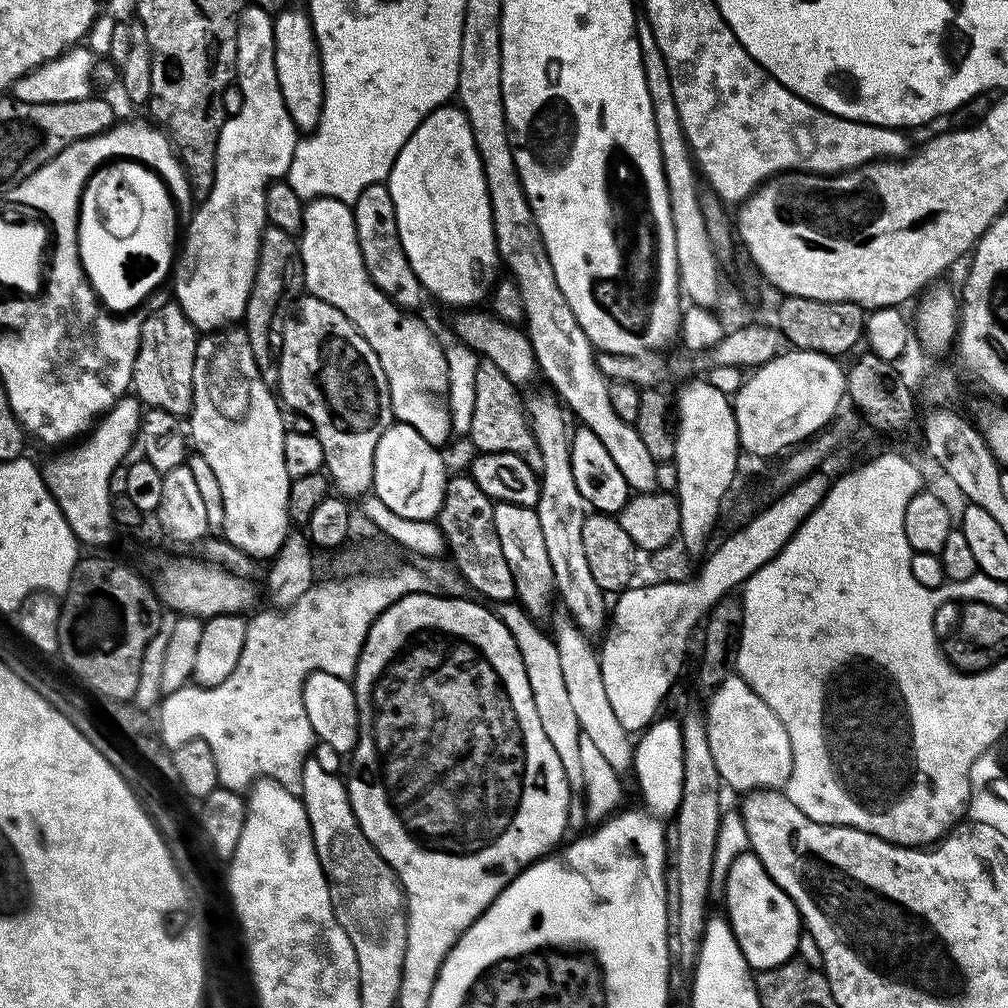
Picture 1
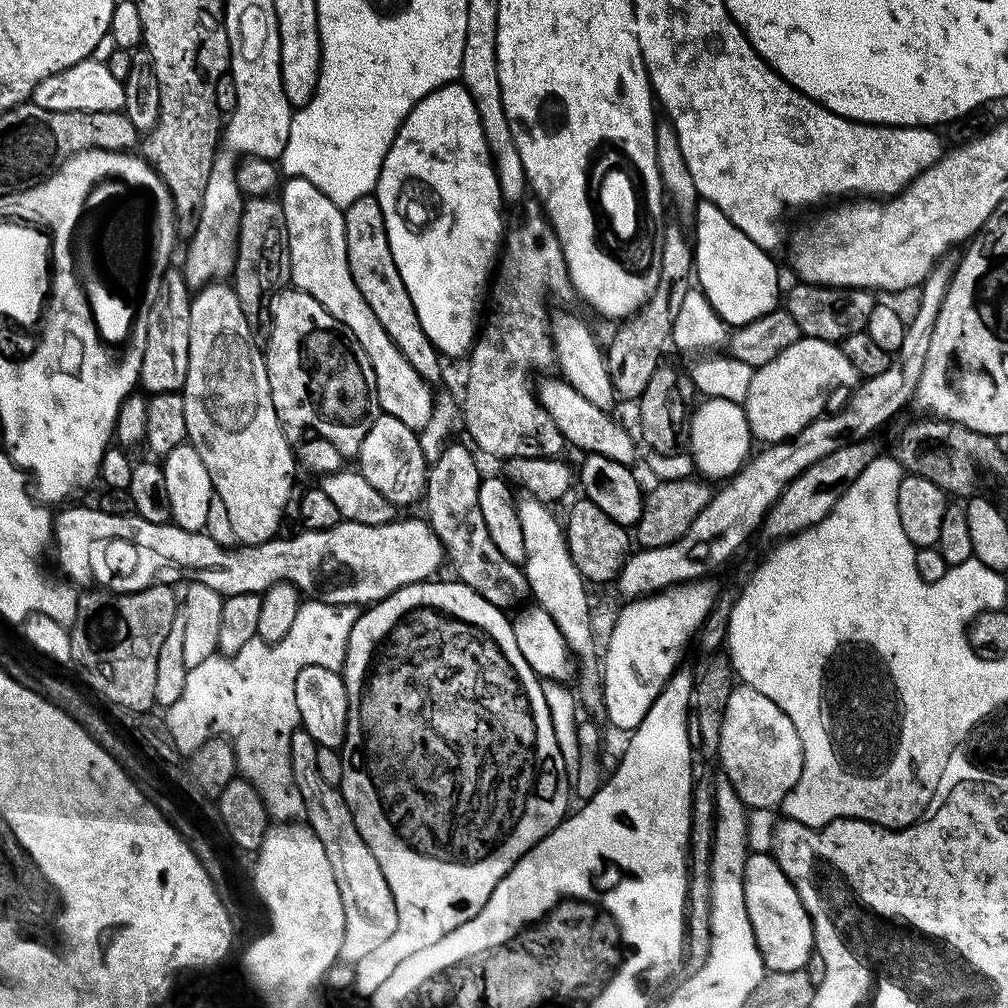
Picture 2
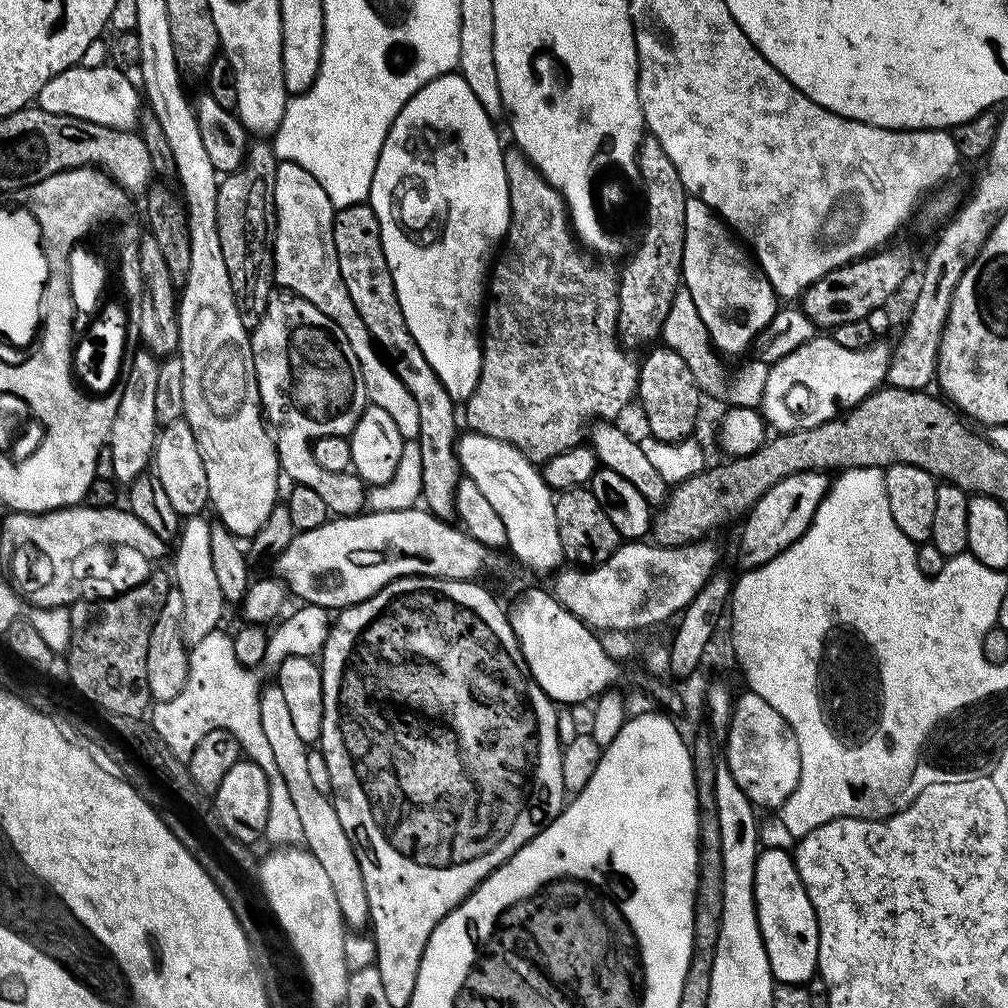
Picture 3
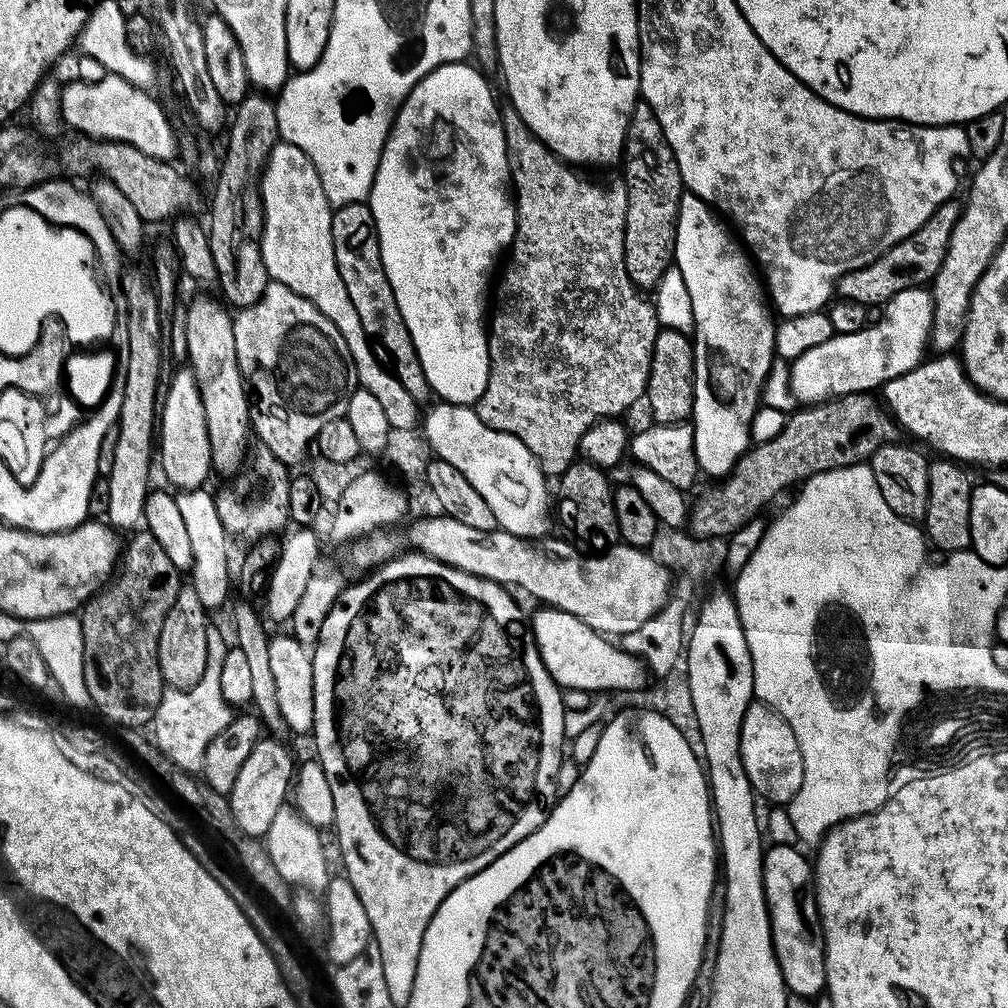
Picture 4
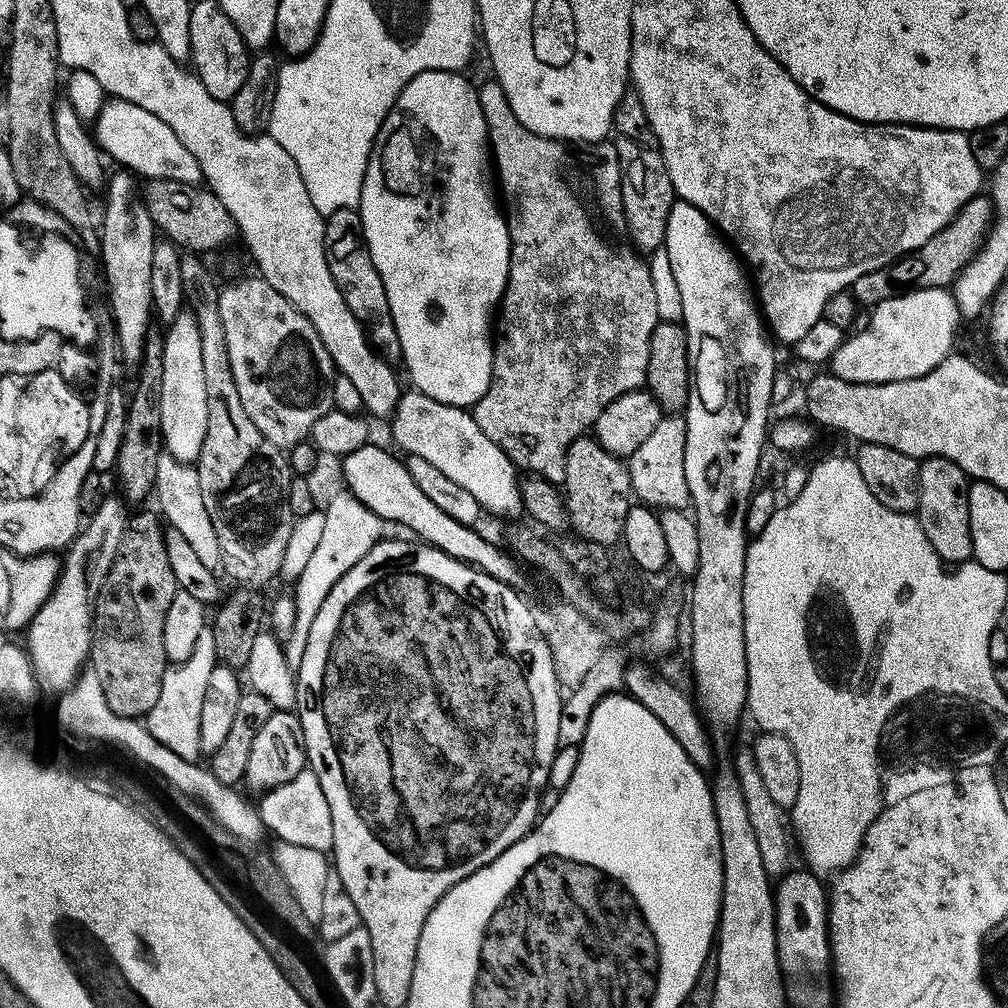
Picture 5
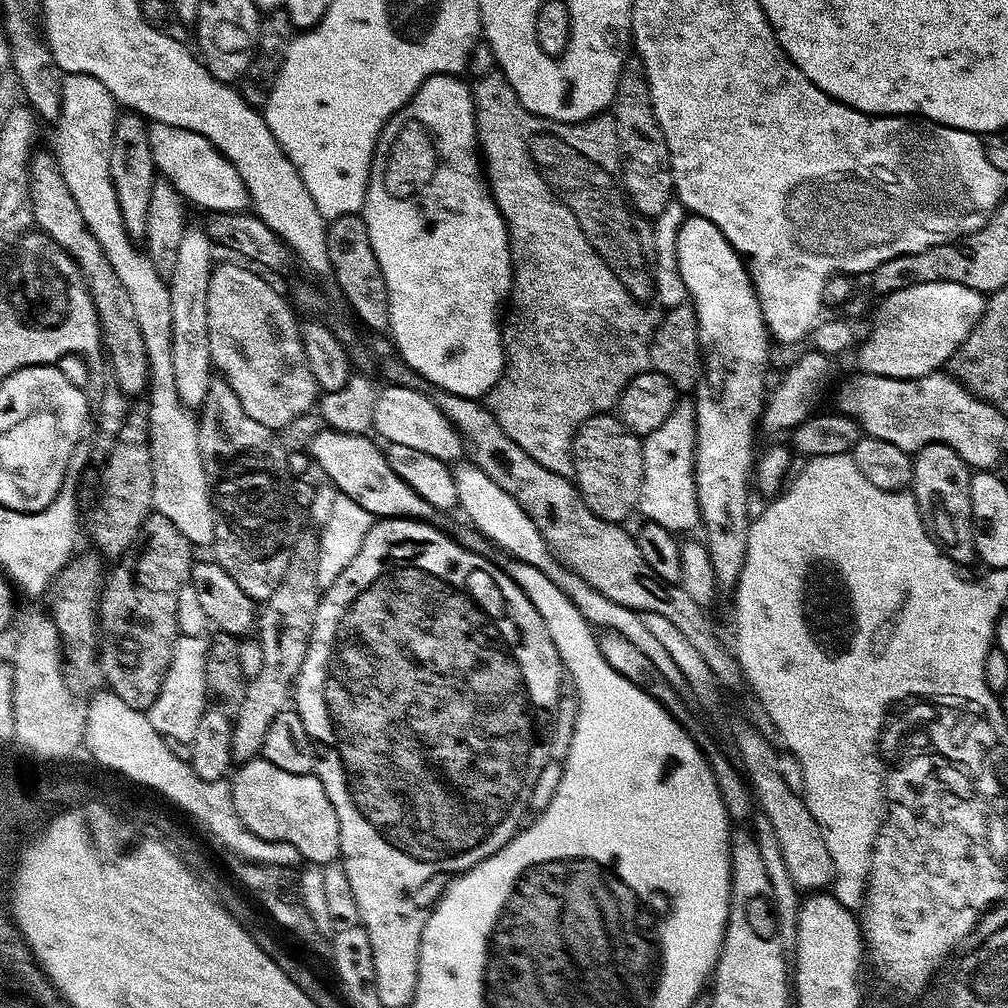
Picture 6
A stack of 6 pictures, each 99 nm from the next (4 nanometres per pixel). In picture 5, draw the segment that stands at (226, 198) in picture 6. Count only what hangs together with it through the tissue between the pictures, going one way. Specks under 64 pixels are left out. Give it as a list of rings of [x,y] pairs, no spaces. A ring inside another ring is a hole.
[[[112,98],[105,101],[103,110],[94,121],[94,127],[94,139],[101,151],[120,162],[121,167],[136,174],[149,172],[147,175],[154,180],[177,180],[194,185],[201,183],[202,175],[194,154],[190,154],[190,150],[182,146],[182,142],[166,122],[162,122],[148,110],[132,102]]]

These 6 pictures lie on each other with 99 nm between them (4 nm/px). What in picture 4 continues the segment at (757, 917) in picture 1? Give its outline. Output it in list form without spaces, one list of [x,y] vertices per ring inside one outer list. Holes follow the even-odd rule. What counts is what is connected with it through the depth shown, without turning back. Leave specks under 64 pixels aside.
[[[776,844],[764,853],[764,893],[768,903],[768,917],[772,927],[772,949],[776,951],[776,961],[784,979],[785,989],[793,997],[809,996],[815,998],[825,991],[824,982],[824,942],[820,926],[820,913],[816,907],[814,891],[814,868],[799,852],[799,847],[791,848],[788,844]]]

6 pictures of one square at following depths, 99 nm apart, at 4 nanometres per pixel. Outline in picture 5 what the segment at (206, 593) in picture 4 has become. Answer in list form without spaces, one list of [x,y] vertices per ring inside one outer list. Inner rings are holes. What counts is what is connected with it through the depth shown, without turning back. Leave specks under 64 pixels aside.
[[[162,454],[158,458],[154,496],[155,499],[160,499],[159,511],[163,519],[171,527],[176,528],[178,534],[186,538],[186,542],[190,542],[194,554],[198,554],[198,559],[202,561],[202,566],[213,570],[219,569],[221,563],[218,537],[214,534],[214,523],[211,521],[210,514],[207,513],[205,503],[202,502],[201,487],[195,467],[192,464],[183,464],[182,461],[175,460],[170,455]]]

